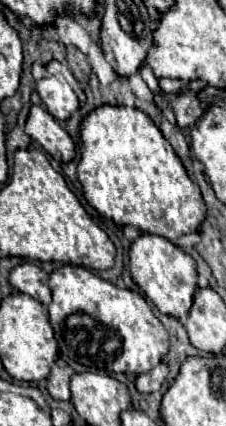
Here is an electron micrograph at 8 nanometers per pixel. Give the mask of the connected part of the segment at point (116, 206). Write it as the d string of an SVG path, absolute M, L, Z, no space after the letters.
M102 106L80 124L82 148L78 180L86 202L118 226L134 226L142 234L158 234L170 242L198 232L206 204L200 188L188 178L180 158L154 122L136 108Z

